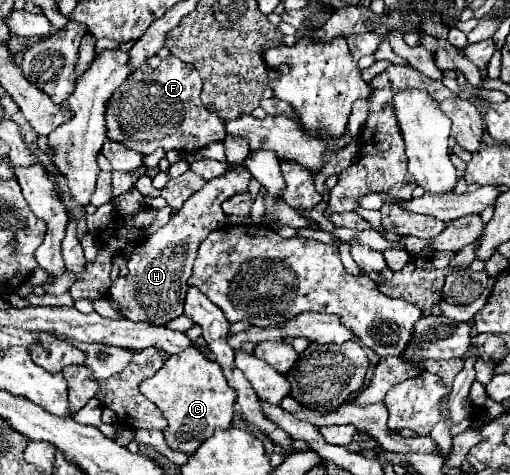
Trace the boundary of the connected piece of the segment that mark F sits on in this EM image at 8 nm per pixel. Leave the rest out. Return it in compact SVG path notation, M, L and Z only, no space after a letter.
M169 55L159 67L137 67L107 101L105 125L107 139L123 143L141 155L151 155L157 147L181 153L197 153L199 149L225 139L225 121L217 113L209 113L199 99L201 77L191 63Z

